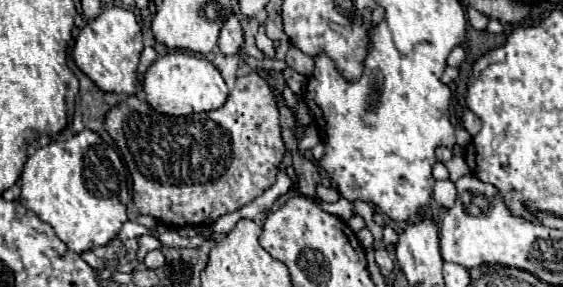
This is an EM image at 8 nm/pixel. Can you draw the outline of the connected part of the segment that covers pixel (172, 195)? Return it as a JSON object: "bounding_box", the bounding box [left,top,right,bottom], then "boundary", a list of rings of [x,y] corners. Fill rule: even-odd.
{"bounding_box":[105,71,285,227],"boundary":[[[255,71],[237,77],[225,105],[215,111],[187,117],[169,117],[153,111],[149,103],[133,95],[107,113],[105,129],[119,145],[127,169],[131,171],[133,203],[137,213],[151,215],[169,227],[207,227],[221,215],[249,205],[275,183],[277,169],[285,155],[279,127],[279,109],[273,89],[269,87],[267,79],[263,79]]]}

